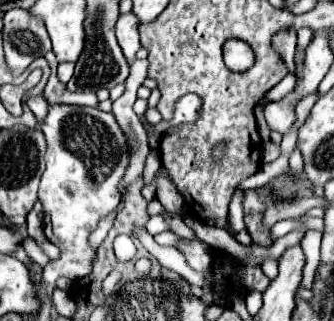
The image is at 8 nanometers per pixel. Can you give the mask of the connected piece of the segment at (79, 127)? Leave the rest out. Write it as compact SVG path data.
M49 105L41 129L47 137L47 169L41 175L39 199L47 223L51 223L47 237L61 249L61 257L43 269L43 285L53 287L59 277L77 281L91 273L95 249L89 243L89 235L101 219L115 213L121 201L117 183L129 163L129 151L113 113L105 113L99 107Z

